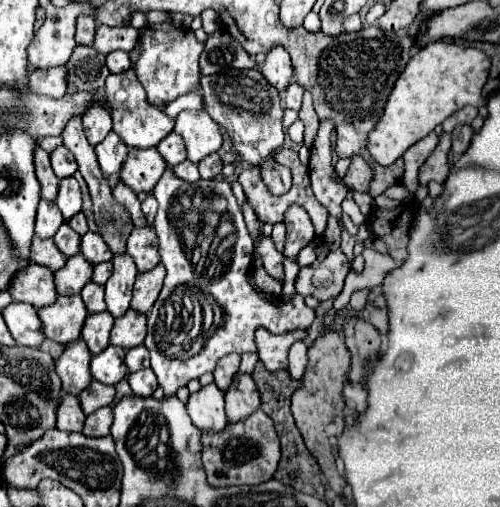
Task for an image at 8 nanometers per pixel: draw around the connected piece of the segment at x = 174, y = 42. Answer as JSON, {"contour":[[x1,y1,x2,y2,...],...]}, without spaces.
{"contour":[[166,22,146,26,142,38,142,56,136,62,136,72,152,106,166,106,182,94,200,90,198,58,202,50,204,44,198,42,194,32,188,28,176,28]]}

